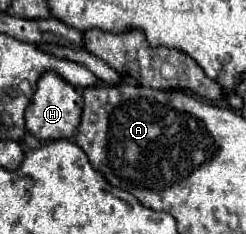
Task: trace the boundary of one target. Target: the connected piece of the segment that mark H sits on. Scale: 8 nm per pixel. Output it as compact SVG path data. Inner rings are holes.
M48 71L40 77L32 103L26 107L24 125L26 125L28 133L32 133L34 137L44 139L44 141L60 139L60 137L70 139L80 125L80 115L82 115L82 95L76 91L76 87L66 83L58 73Z

